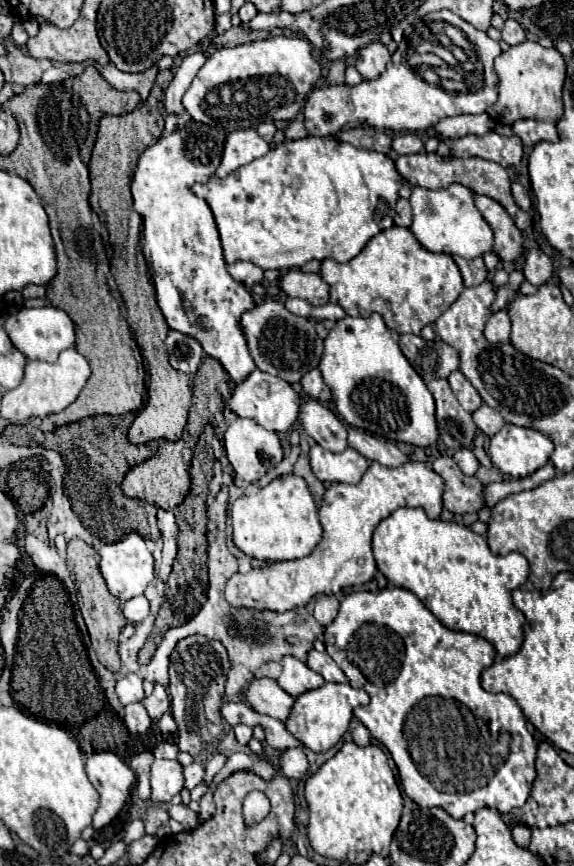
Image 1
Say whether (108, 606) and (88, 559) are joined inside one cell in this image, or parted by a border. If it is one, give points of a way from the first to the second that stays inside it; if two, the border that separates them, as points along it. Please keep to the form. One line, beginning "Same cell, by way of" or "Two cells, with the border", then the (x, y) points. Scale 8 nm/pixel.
Same cell, by way of (96, 582)

